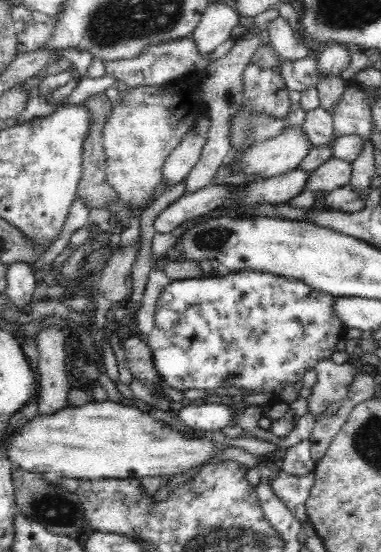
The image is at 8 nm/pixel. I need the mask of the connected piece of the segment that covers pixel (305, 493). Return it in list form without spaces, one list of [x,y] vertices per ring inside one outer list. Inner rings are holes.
[[[282,472],[272,481],[272,488],[274,488],[276,496],[286,503],[288,510],[300,522],[308,522],[308,517],[305,513],[305,502],[308,500],[314,485],[315,476],[313,472],[301,477],[287,475]]]

